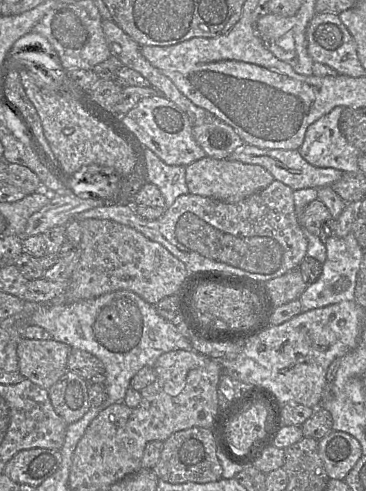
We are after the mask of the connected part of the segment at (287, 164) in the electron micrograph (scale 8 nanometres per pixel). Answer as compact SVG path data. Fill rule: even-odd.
M244 143L227 158L260 165L272 174L274 180L292 190L330 186L343 175L338 169L311 165L295 149L265 149Z

